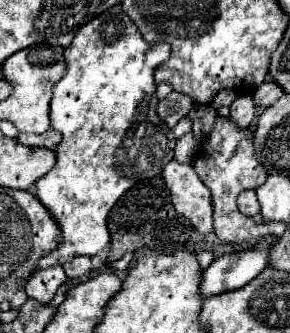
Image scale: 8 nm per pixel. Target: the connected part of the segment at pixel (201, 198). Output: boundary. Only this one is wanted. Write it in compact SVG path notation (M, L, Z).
M169 162L163 180L171 192L171 202L183 218L187 218L199 234L213 232L213 206L209 188L197 178L189 164Z

